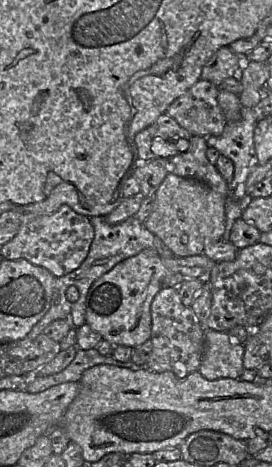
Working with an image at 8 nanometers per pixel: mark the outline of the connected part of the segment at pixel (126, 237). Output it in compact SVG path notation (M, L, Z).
M104 216L89 217L94 227L94 238L92 240L88 255L82 264L74 271L56 279L52 293L52 303L47 313L37 322L26 338L34 339L42 334L44 329L57 319L69 319L73 304L68 301L66 292L69 286L74 285L79 289L79 299L86 299L90 287L102 275L110 271L119 262L132 257L144 249L154 248L154 234L151 233L142 222L135 217L130 217L125 221L111 225Z

